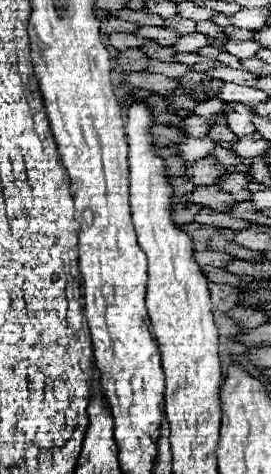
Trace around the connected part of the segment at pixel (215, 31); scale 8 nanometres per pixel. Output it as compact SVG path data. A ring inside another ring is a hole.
M206 20L206 22L196 22L196 30L200 32L200 34L204 34L206 38L208 38L208 44L212 44L212 46L216 46L216 48L220 48L228 38L222 34L222 30L220 30L220 26L216 26L214 22L210 22L210 20Z

